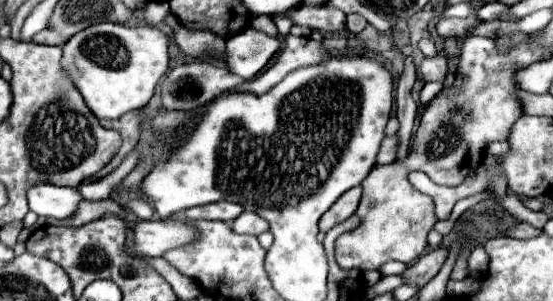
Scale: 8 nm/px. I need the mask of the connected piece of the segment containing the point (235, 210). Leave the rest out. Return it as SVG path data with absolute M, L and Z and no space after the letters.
M217 201L217 203L193 207L193 209L185 211L185 217L187 217L189 221L197 221L197 219L209 219L209 221L233 221L233 219L237 219L243 211L245 211L245 209L243 209L239 203Z

